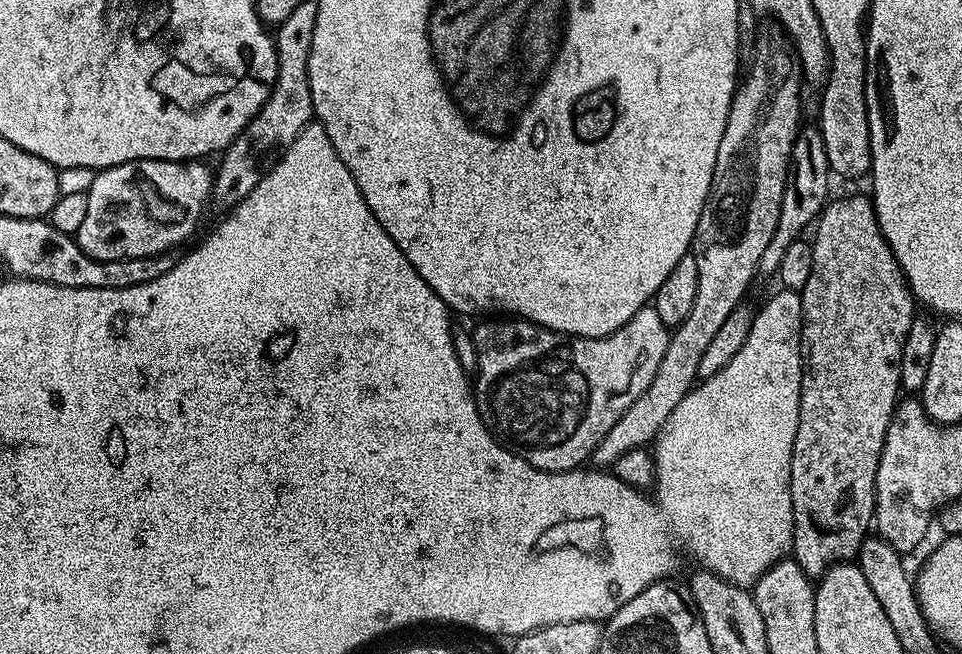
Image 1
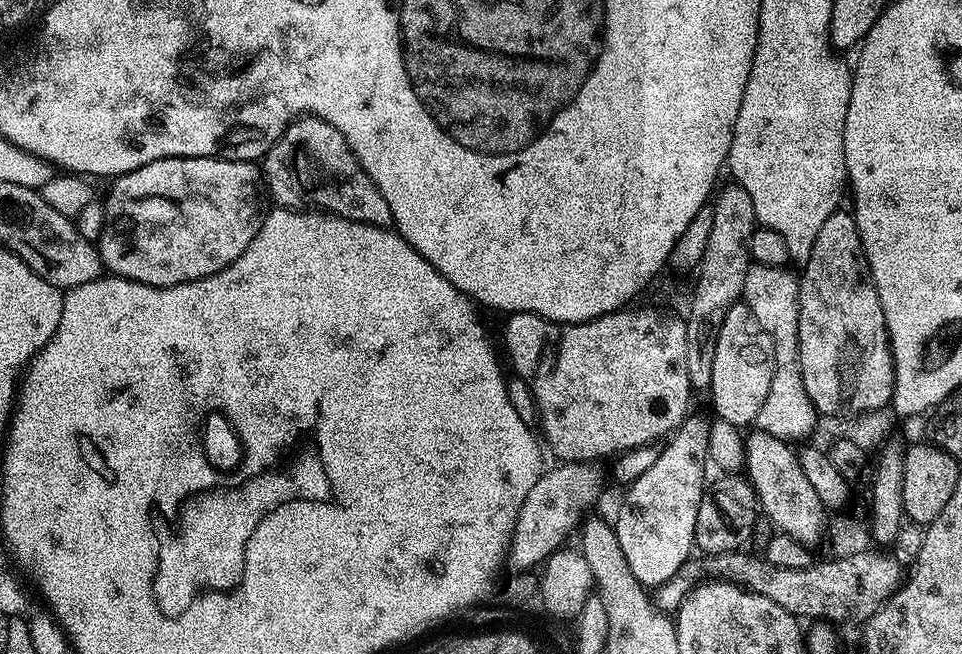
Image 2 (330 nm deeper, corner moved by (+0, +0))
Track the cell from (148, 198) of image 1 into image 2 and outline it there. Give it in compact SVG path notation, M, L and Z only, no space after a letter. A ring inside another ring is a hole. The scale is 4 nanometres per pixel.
M171 156L150 162L138 170L130 170L124 176L115 177L111 181L112 189L106 195L106 226L101 234L98 247L103 260L103 267L111 275L122 276L125 280L136 280L140 284L149 284L155 288L169 288L175 284L189 284L195 280L206 278L210 274L218 274L226 266L234 262L250 246L254 234L258 234L262 211L260 204L256 201L256 183L262 180L262 172L251 160L221 160L218 156Z

